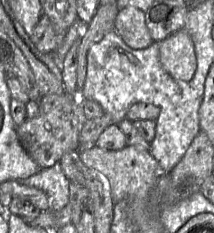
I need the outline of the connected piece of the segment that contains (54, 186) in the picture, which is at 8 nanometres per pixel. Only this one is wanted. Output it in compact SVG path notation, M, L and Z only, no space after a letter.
M60 162L39 170L20 183L40 189L47 195L49 208L45 211L57 212L69 203L69 180L64 175Z

